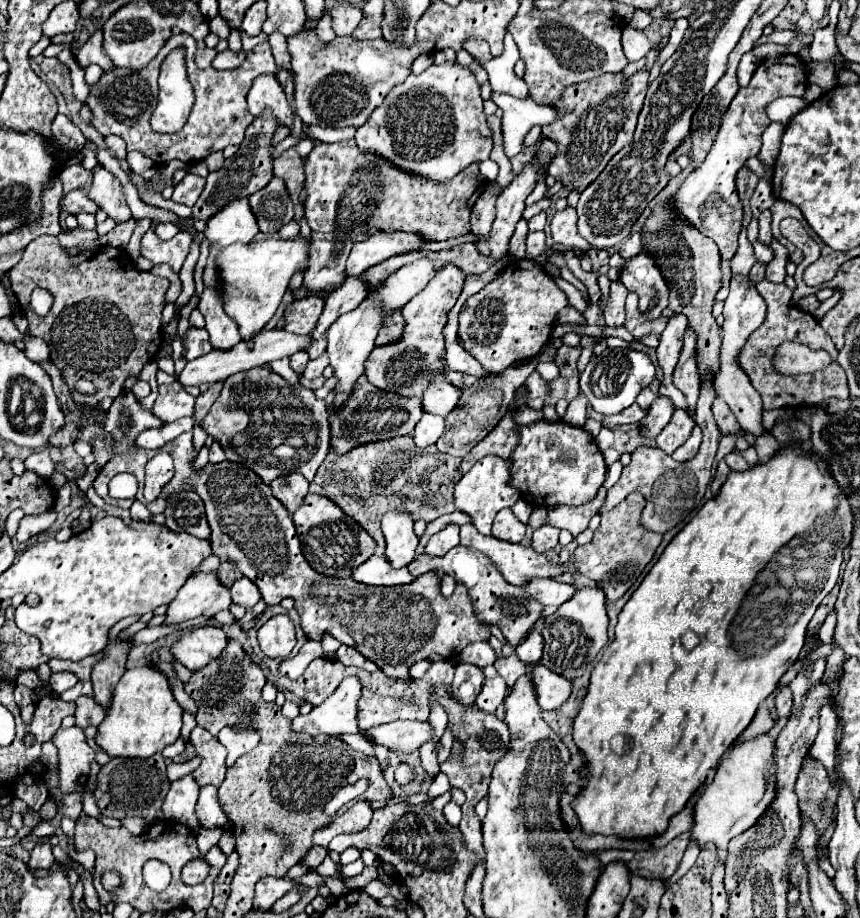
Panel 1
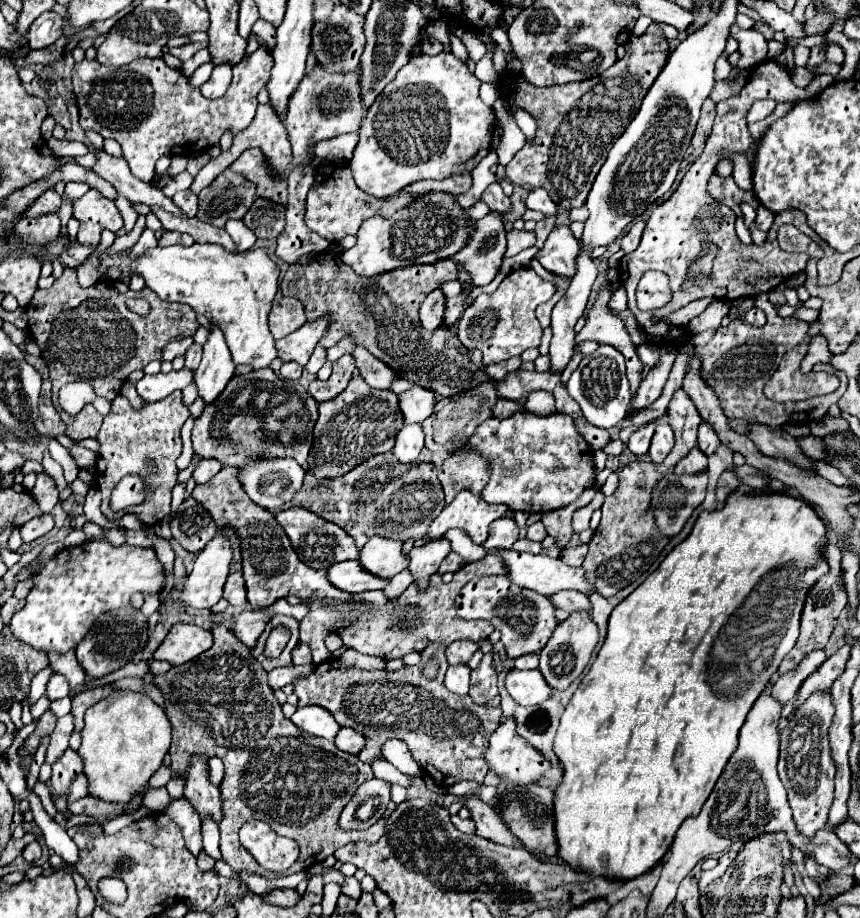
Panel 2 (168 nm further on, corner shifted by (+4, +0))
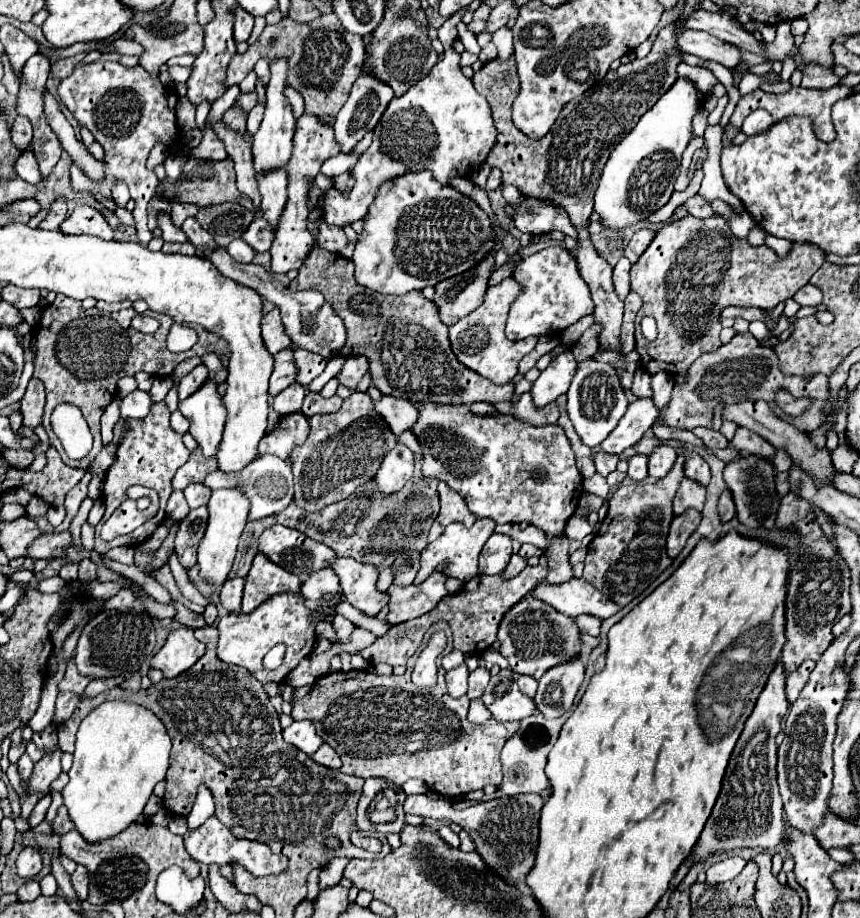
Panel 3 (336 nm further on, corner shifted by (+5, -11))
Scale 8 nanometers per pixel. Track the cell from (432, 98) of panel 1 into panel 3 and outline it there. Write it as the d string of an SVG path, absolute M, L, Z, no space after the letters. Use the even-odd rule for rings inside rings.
M466 9L444 21L438 29L438 39L444 45L444 57L434 65L434 71L420 79L406 91L406 95L394 97L378 125L374 127L372 145L360 155L352 169L354 187L348 199L337 197L332 188L324 194L326 223L344 227L366 217L366 211L378 193L382 183L410 171L432 171L434 179L442 185L450 185L454 177L470 177L480 165L484 165L490 149L496 143L496 127L488 101L476 93L472 79L460 69L460 55L452 49L456 37L456 25L462 21Z

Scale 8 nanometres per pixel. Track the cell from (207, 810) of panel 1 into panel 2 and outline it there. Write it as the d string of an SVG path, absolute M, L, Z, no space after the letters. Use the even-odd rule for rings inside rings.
M213 820L203 822L203 844L205 844L205 854L211 856L213 860L221 860L221 850L219 850L219 826Z

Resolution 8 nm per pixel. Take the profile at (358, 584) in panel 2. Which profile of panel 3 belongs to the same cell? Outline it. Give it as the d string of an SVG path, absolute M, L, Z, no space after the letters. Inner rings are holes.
M322 569L322 571L316 571L312 573L304 585L302 585L302 597L306 599L314 599L314 601L322 601L324 595L338 595L340 599L344 599L342 595L342 587L338 583L338 575L334 575L334 571L328 569Z

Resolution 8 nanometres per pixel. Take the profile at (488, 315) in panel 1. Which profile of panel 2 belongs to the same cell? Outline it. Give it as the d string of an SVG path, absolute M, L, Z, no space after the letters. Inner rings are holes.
M533 268L511 272L493 294L479 294L463 312L457 324L457 336L469 350L479 350L485 364L497 364L513 356L521 356L527 348L539 346L543 328L537 322L535 308L555 294L555 286L535 274Z

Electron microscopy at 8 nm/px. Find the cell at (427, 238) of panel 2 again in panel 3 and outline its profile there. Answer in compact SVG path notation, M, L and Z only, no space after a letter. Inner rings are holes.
M430 171L410 173L384 183L368 209L366 225L358 235L358 243L352 255L356 265L354 279L378 293L404 295L412 289L424 289L440 283L442 279L460 275L480 263L486 253L496 245L496 237L488 215L466 195L448 185L440 185Z

